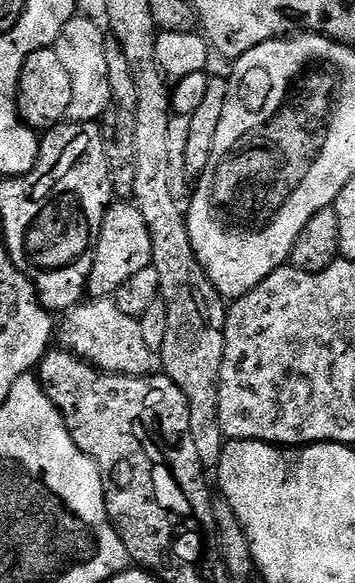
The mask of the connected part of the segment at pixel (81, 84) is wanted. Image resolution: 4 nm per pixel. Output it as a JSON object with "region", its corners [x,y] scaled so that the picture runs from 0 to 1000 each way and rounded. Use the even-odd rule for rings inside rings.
{"region":[[[220,31],[192,38],[155,75],[155,89],[183,120],[203,134],[206,178],[192,202],[208,209],[265,209],[285,204],[313,175],[313,144],[301,99],[296,53],[276,51],[279,39],[259,33],[248,46],[231,48]],[[276,51],[276,53],[273,53]],[[251,57],[251,58],[248,58]],[[256,60],[256,62],[248,62]]]}

